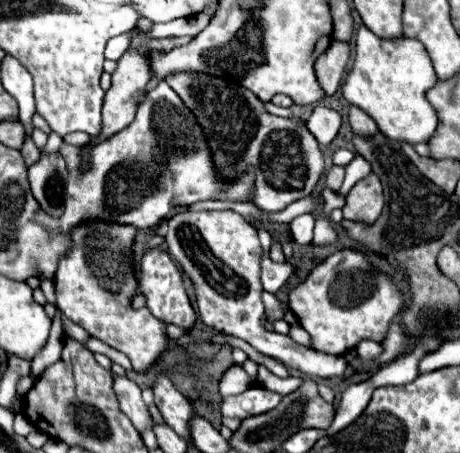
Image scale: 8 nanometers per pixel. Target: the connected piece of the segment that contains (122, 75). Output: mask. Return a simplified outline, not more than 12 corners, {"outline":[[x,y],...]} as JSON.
{"outline":[[163,38],[119,58],[103,100],[101,132],[81,150],[135,120],[151,78],[147,50],[171,50],[191,38]]}

